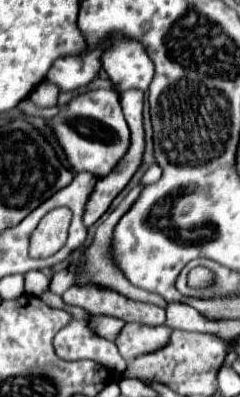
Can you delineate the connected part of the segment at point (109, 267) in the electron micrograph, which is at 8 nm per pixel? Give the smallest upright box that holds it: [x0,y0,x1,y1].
[51,242,141,300]

